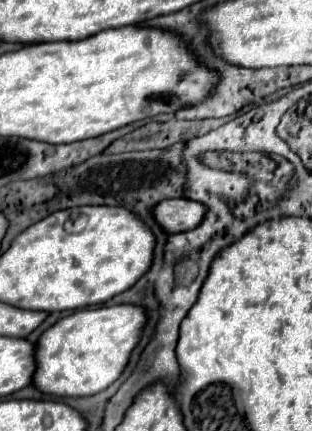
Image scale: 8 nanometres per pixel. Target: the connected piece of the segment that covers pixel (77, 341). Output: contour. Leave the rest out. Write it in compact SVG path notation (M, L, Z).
M115 304L77 310L47 328L37 340L39 362L35 386L53 396L91 396L111 386L125 370L147 324L147 308Z

